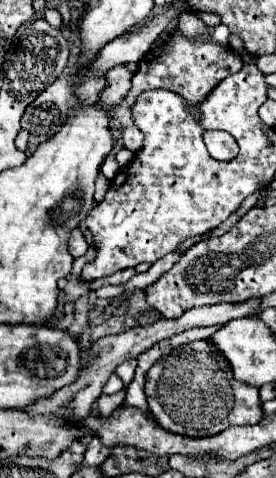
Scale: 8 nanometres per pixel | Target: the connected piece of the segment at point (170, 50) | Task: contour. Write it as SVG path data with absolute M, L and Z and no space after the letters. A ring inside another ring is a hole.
M175 32L171 34L171 42L165 42L161 46L155 46L149 54L143 56L143 60L139 62L137 72L131 78L131 90L129 94L115 106L109 106L109 112L113 114L113 118L117 122L121 122L121 140L123 146L129 148L131 152L137 152L139 146L143 144L143 138L139 138L137 128L133 126L131 120L131 106L135 102L135 98L143 92L143 90L151 90L151 88L167 88L167 90L175 90L179 92L185 100L189 100L191 104L201 102L213 88L215 84L219 84L223 78L227 78L229 74L235 74L239 68L243 66L241 58L235 56L231 50L213 44L213 42L187 42L185 38L177 36Z

